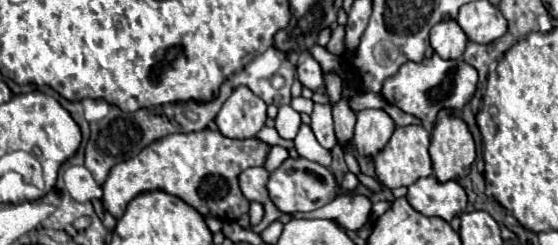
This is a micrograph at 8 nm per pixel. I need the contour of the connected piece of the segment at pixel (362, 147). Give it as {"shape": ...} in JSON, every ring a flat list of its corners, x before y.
{"shape":[[363,109,357,113,353,147,363,157,375,157,393,135,393,121,383,109]]}

